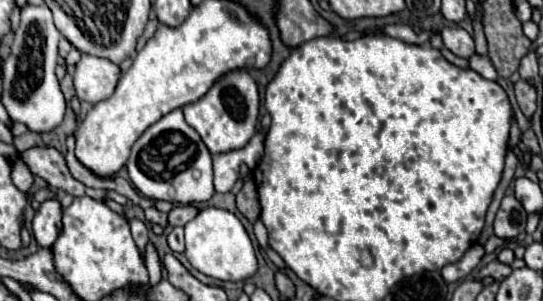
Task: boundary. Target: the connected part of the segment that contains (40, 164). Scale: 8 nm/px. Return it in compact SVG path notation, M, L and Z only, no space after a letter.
M37 145L31 149L25 149L23 153L19 153L19 157L23 159L23 163L29 167L29 171L35 177L45 179L49 185L59 187L67 193L71 193L73 197L91 197L95 201L107 201L107 189L91 189L85 187L83 183L75 181L65 165L65 157L49 145Z

